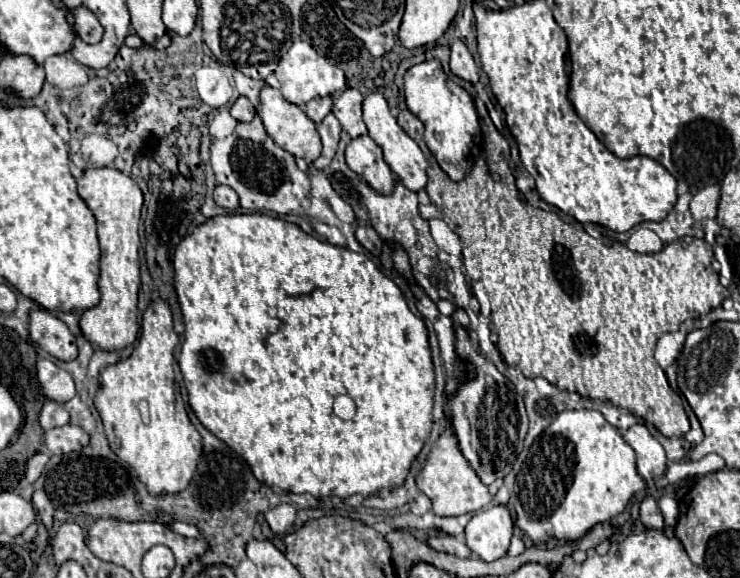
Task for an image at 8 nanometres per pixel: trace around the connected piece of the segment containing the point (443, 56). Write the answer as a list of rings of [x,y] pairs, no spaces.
[[[436,45],[434,49],[426,51],[426,53],[424,53],[424,57],[426,57],[426,59],[432,59],[432,57],[440,59],[440,63],[442,63],[444,71],[446,71],[446,73],[450,71],[450,67],[448,67],[448,57],[450,57],[450,51],[448,51],[448,47],[442,47],[442,45]]]

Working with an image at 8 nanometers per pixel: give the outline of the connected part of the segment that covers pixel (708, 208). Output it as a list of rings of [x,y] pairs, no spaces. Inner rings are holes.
[[[706,185],[700,189],[692,201],[690,201],[690,213],[694,219],[716,219],[716,209],[720,201],[720,187],[718,185]]]

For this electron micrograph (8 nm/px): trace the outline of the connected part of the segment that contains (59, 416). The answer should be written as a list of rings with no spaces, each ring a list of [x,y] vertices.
[[[46,401],[44,407],[42,407],[42,413],[40,413],[40,425],[42,429],[52,429],[52,427],[58,427],[58,425],[66,425],[70,423],[70,415],[68,411],[56,403],[56,401]]]

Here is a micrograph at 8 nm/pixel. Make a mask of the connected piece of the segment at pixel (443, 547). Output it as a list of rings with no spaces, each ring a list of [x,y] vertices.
[[[452,535],[428,537],[428,545],[436,551],[444,551],[444,553],[450,553],[450,555],[456,555],[456,557],[470,557],[472,555],[472,551],[466,547],[466,543],[458,541]]]

